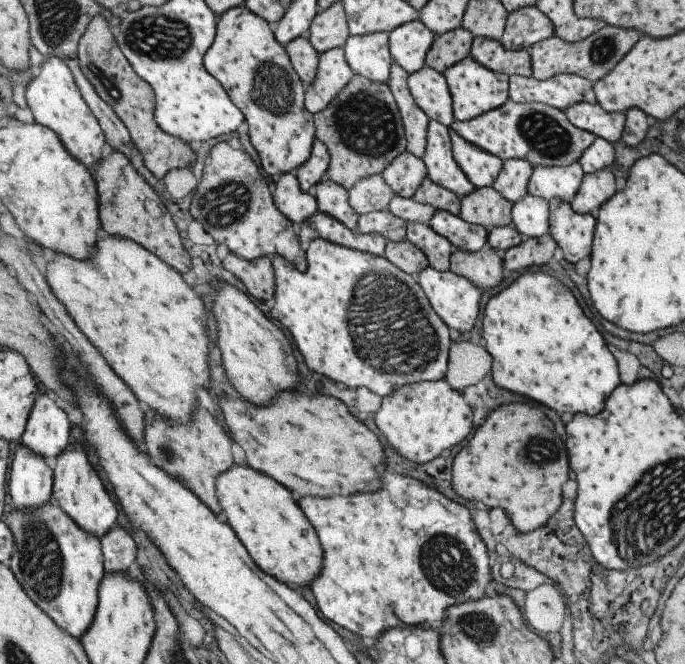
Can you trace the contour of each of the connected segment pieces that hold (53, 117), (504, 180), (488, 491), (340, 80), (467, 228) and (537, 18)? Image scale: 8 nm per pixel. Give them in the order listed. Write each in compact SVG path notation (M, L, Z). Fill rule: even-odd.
M59 58L45 59L43 66L35 70L35 76L25 94L35 122L55 132L64 148L89 170L96 168L103 159L102 148L106 144L104 131L90 107L84 102L78 85L68 65Z
M528 159L505 160L493 187L511 203L518 202L526 196L533 167Z
M526 402L496 408L494 414L490 414L476 430L472 440L468 440L470 446L464 446L458 452L452 468L451 481L456 494L466 500L478 498L488 506L502 506L521 533L535 531L556 514L562 499L560 488L570 474L564 442L554 430L548 432L546 424L538 422L538 416L534 414L536 406ZM474 462L476 466L484 464L484 472L480 472L480 476L474 472Z
M343 47L319 56L315 79L305 89L305 107L314 115L324 110L353 77Z
M435 209L435 213L429 220L429 225L434 232L447 238L454 249L462 249L468 252L479 251L487 243L489 231L482 225L466 222L460 215Z
M536 5L522 7L507 16L500 42L508 50L527 49L550 38L554 32L552 21Z

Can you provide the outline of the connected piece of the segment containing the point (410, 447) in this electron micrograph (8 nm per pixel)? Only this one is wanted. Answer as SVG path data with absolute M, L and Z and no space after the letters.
M445 378L420 381L398 387L383 397L375 414L375 423L398 455L406 456L413 463L426 463L444 450L460 444L470 434L472 410L463 395L454 391Z

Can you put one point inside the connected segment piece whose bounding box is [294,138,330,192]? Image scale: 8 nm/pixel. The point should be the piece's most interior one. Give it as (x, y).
(314, 169)

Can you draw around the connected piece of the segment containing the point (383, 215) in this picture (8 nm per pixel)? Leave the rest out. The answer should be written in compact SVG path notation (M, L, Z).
M386 208L359 215L357 231L362 234L378 233L388 241L400 242L405 239L407 223Z

